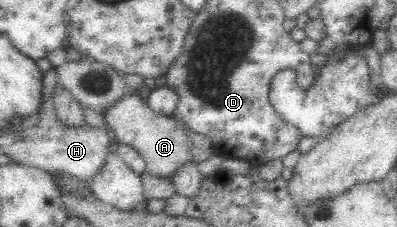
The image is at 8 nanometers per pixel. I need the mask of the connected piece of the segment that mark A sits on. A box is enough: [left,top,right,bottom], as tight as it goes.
[102,91,189,178]

